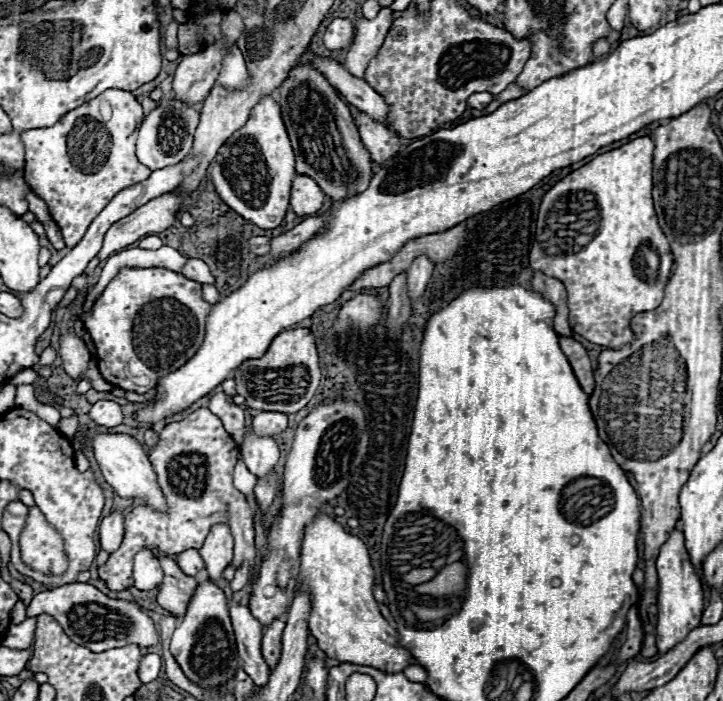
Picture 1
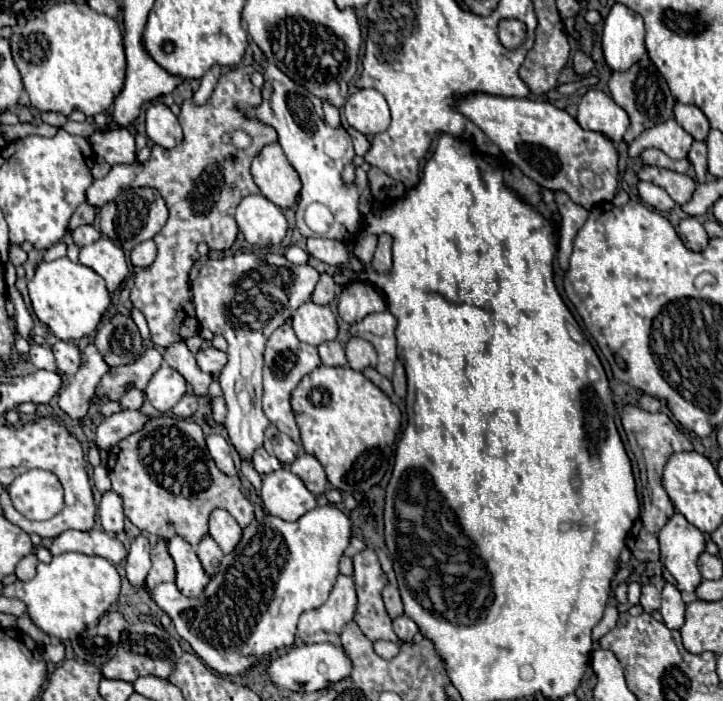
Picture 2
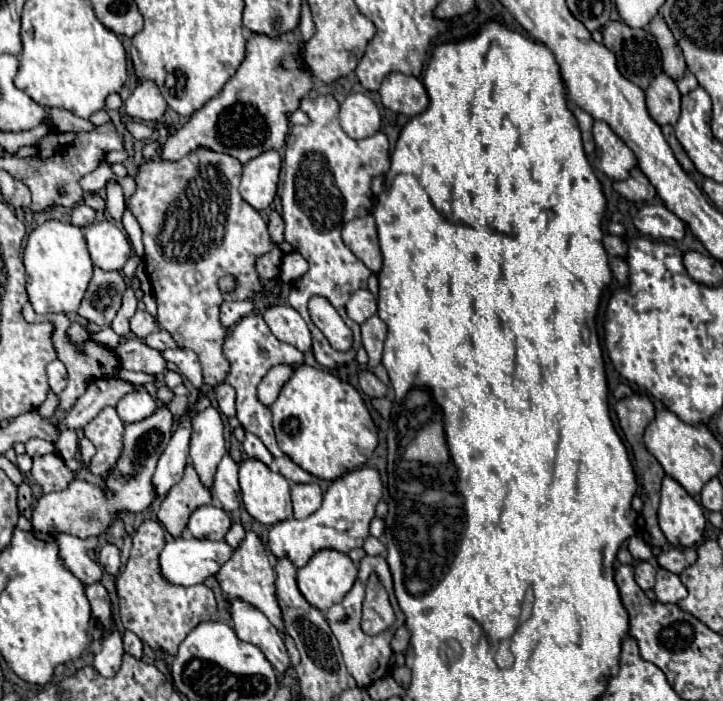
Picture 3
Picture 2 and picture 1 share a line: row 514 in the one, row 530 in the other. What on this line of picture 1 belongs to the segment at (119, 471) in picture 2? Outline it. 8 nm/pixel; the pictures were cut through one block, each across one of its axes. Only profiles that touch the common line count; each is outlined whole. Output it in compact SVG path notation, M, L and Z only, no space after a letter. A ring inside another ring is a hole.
M198 408L196 412L192 412L188 418L180 420L180 422L172 422L166 424L164 430L160 432L160 444L156 446L156 450L150 452L150 462L158 474L158 484L162 486L162 492L166 496L168 502L168 510L166 512L154 512L148 506L136 506L124 520L126 526L126 534L124 534L124 542L122 546L110 554L108 562L104 566L98 568L100 578L108 584L110 590L126 590L134 584L132 580L132 562L134 562L134 554L140 548L150 548L156 550L160 554L180 554L188 548L200 548L210 532L210 528L218 522L226 522L232 528L232 536L234 536L233 560L232 566L240 568L244 562L248 562L250 568L250 580L254 578L254 564L256 564L256 548L254 548L254 524L252 524L252 516L254 512L250 510L244 494L240 494L234 486L232 486L232 472L234 472L234 464L238 460L240 448L234 442L234 438L224 430L224 424L220 422L220 418L216 418L216 414L212 414L208 408Z

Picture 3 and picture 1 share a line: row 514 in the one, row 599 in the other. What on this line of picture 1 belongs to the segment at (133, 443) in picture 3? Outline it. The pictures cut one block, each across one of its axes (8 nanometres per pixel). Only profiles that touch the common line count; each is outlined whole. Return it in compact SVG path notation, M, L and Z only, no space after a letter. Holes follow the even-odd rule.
M82 582L64 584L50 592L40 592L32 598L26 609L27 617L37 617L40 614L48 614L56 618L62 626L62 630L68 634L68 638L84 648L90 648L92 652L104 652L108 648L118 648L126 644L138 644L142 646L156 646L158 634L154 628L154 622L140 610L138 604L126 602L126 600L114 600L102 594L98 588Z

